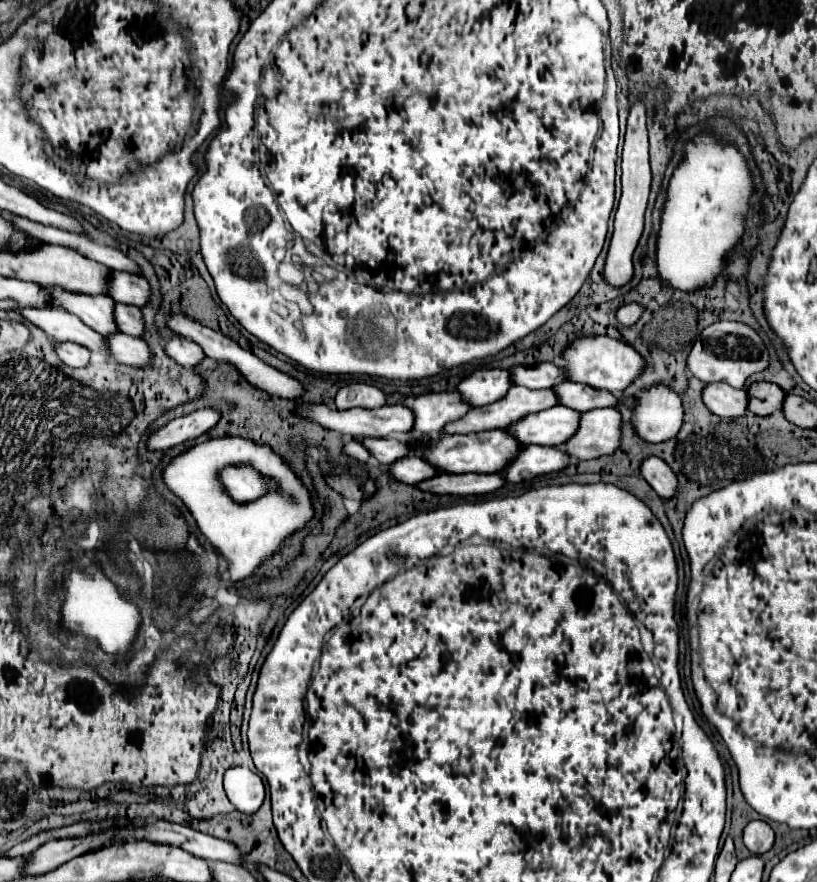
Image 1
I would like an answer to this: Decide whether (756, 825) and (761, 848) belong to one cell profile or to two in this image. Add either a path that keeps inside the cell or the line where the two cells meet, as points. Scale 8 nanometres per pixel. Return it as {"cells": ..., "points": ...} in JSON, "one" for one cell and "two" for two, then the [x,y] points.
{"cells":"one","points":[[763,837]]}

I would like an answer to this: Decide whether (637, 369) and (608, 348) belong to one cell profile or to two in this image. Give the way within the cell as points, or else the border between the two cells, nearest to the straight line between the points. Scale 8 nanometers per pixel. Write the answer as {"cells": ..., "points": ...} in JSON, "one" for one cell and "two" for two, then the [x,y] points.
{"cells":"one","points":[[615,371]]}

